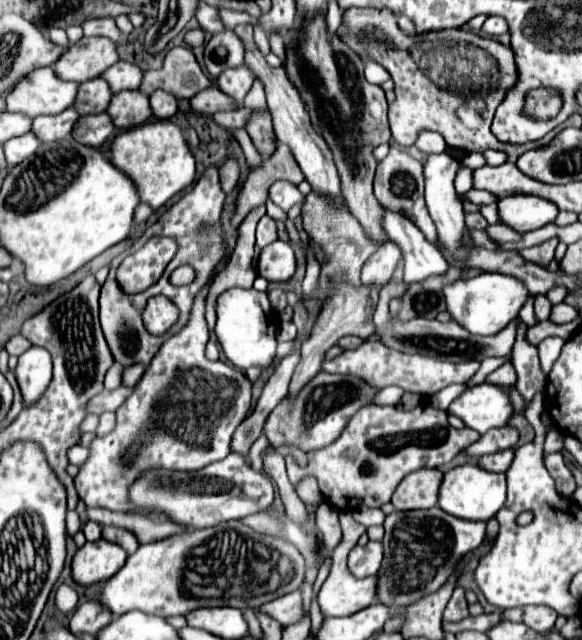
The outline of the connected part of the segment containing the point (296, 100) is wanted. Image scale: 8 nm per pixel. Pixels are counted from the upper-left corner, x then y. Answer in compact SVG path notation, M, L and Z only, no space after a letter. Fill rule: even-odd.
M241 24L241 26L235 28L235 34L245 44L245 66L255 74L255 78L259 78L263 82L265 96L267 96L267 106L269 106L269 112L273 116L273 130L275 130L277 140L291 148L297 164L301 166L301 170L305 174L305 180L313 186L313 192L325 194L329 198L343 198L341 186L339 186L339 174L337 174L337 168L335 168L335 162L333 162L333 154L331 154L327 142L321 138L321 134L317 134L313 130L313 126L309 122L309 114L305 110L305 104L301 102L299 90L287 78L285 70L267 66L263 54L259 52L259 48L257 48L257 44L253 40L253 26Z

